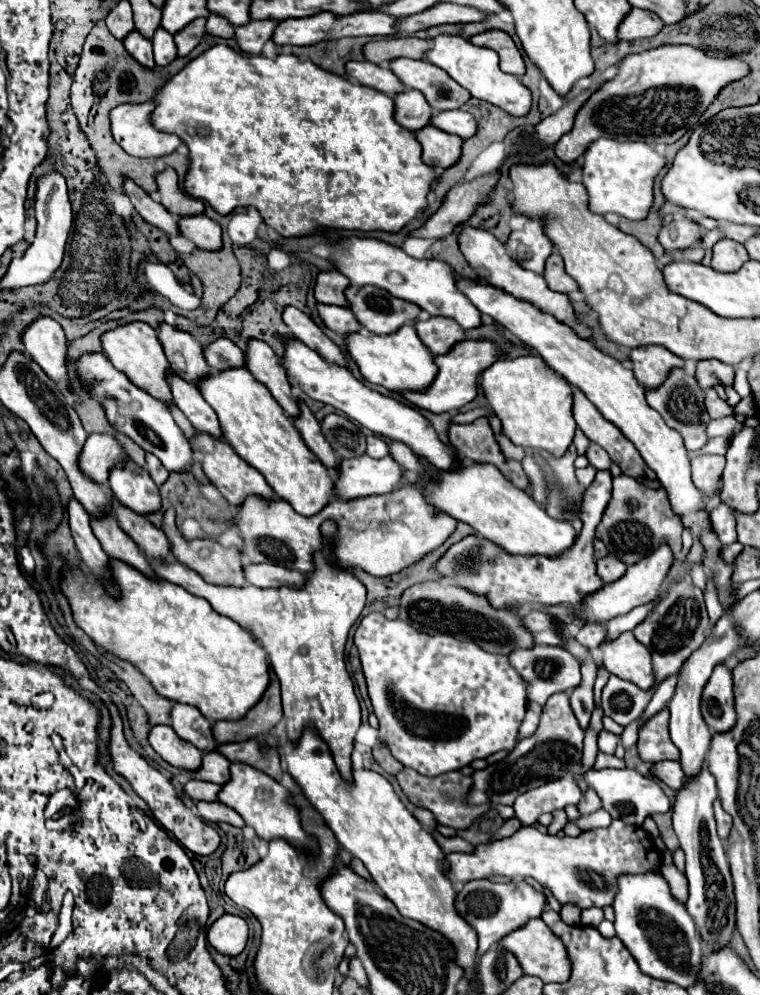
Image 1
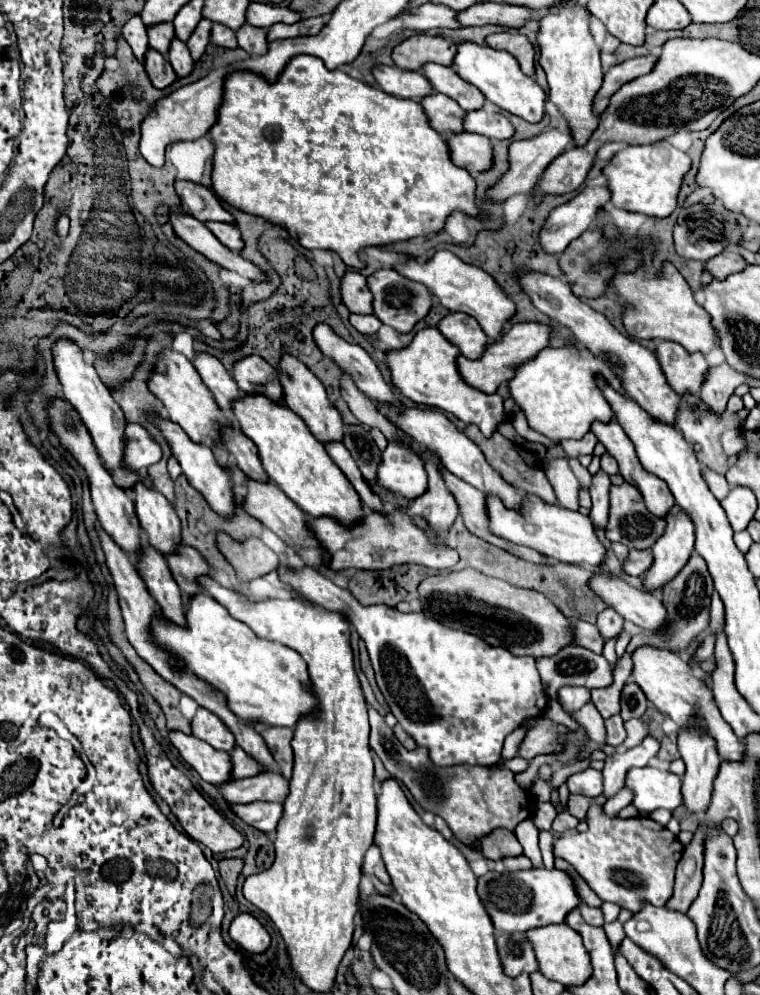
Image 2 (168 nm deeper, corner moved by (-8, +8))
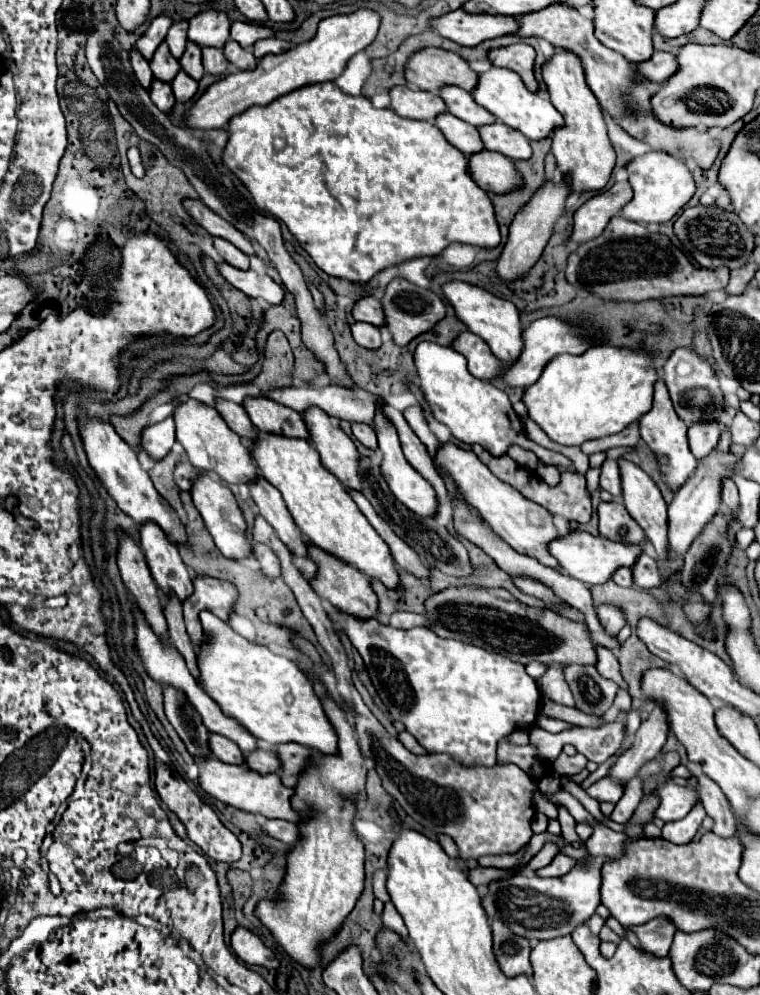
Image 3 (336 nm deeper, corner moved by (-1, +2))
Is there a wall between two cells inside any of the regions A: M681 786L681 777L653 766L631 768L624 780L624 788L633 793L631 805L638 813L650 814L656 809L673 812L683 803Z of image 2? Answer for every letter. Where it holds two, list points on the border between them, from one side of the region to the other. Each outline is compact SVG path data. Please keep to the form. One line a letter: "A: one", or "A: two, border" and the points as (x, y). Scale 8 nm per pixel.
A: one

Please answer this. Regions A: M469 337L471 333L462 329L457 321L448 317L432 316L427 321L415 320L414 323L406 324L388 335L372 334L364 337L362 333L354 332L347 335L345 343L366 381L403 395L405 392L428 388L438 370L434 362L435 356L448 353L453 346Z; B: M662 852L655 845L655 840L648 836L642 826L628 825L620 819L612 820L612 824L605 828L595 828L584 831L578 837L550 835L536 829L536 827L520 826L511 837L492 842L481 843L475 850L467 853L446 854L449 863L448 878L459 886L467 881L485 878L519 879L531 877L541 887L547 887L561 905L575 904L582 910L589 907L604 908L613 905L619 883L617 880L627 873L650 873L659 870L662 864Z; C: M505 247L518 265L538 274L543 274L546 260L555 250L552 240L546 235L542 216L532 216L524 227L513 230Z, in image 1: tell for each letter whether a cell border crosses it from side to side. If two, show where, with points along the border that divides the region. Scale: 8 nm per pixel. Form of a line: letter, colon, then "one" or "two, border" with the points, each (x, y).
A: two, border (414, 323), (417, 336), (434, 356)
B: one
C: one

